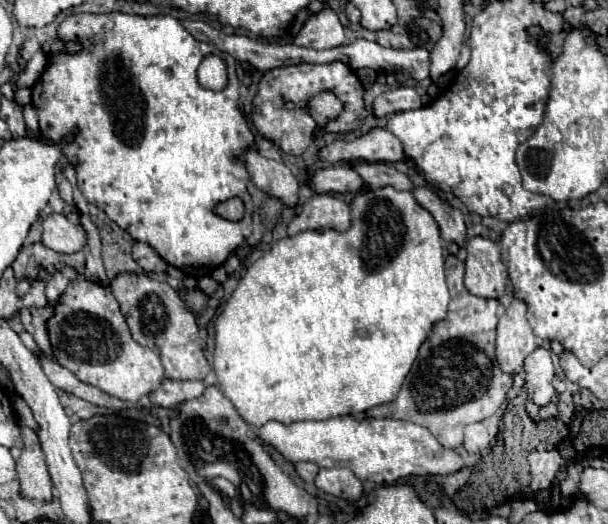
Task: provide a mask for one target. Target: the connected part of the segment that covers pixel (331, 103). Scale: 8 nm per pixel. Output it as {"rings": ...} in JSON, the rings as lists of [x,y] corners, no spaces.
{"rings":[[[321,92],[319,96],[315,96],[309,102],[309,114],[323,126],[329,118],[339,116],[339,112],[343,110],[343,104],[331,94],[331,92]]]}

